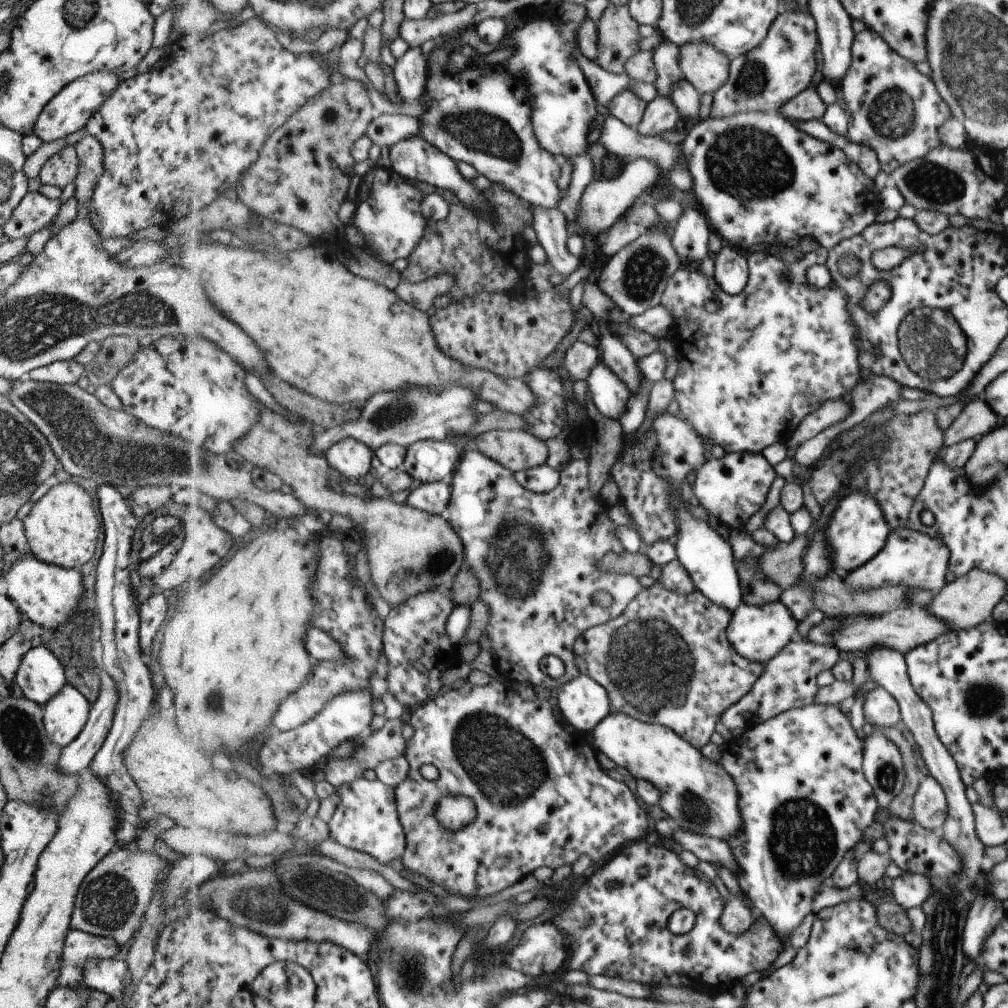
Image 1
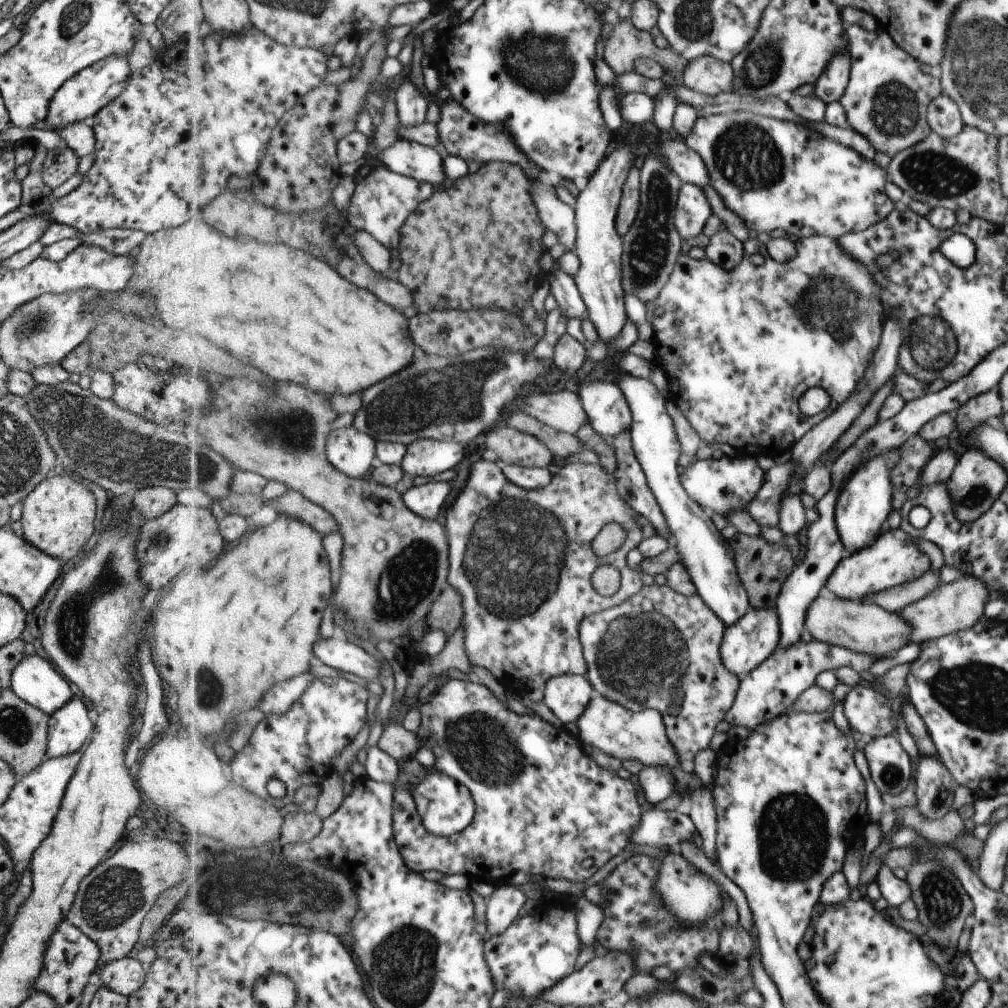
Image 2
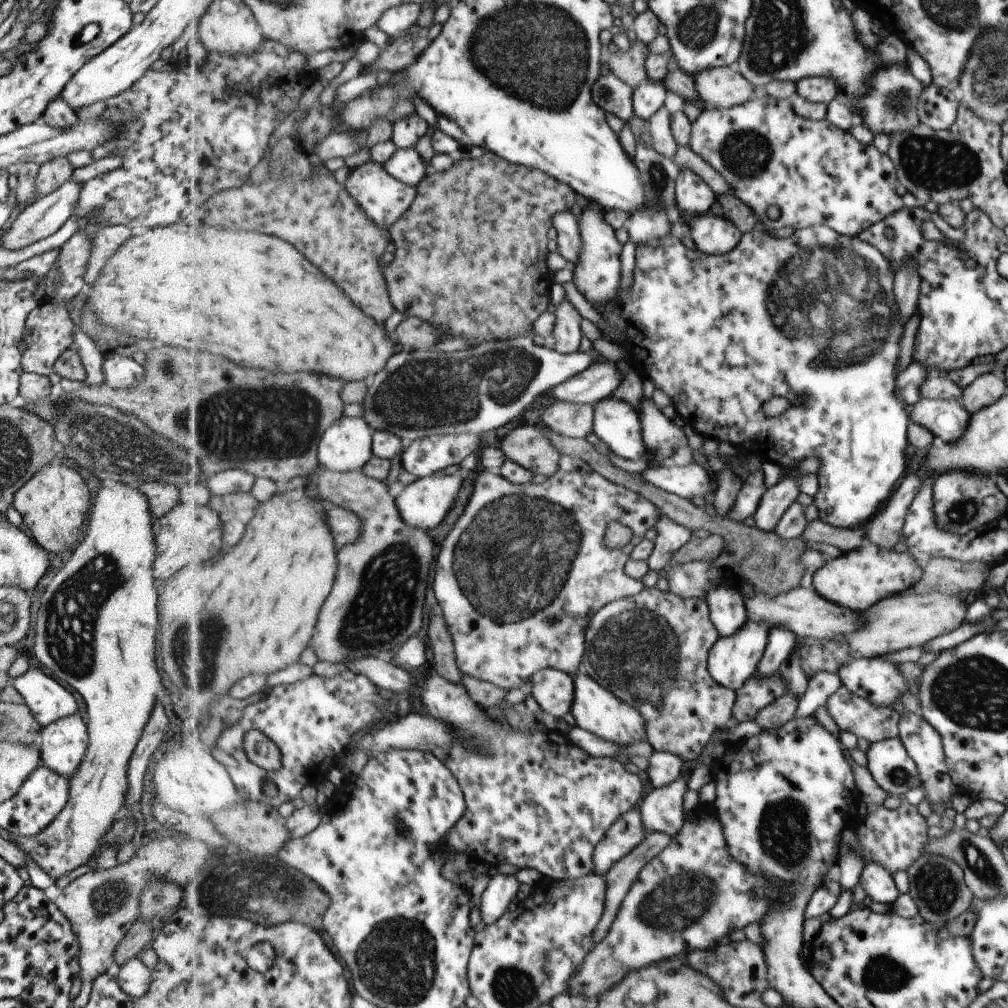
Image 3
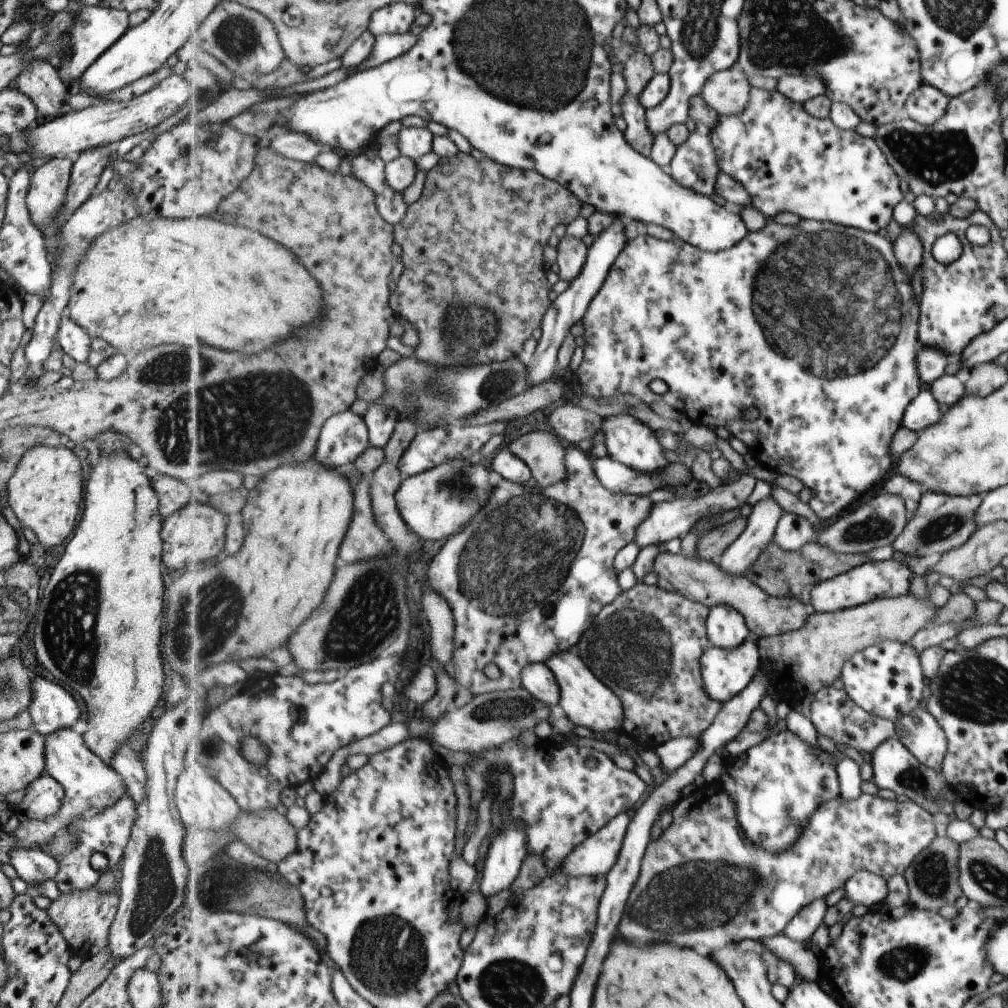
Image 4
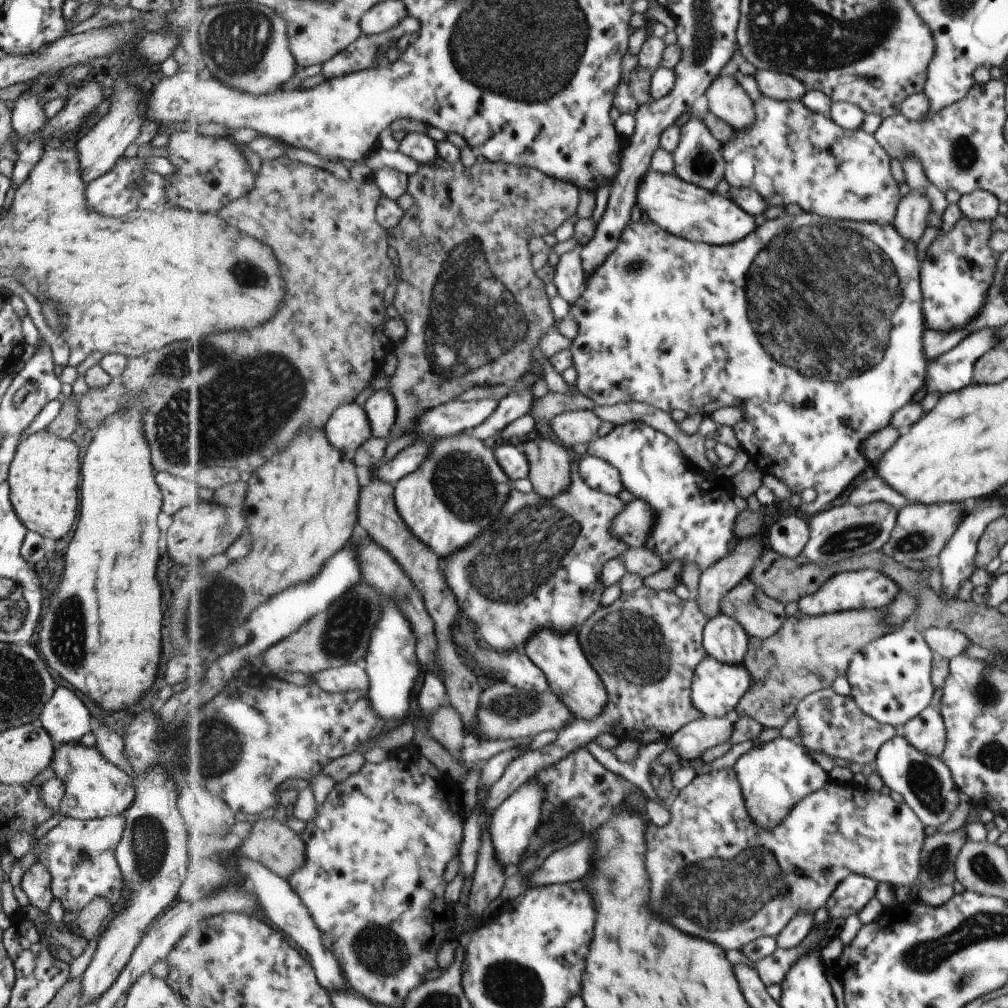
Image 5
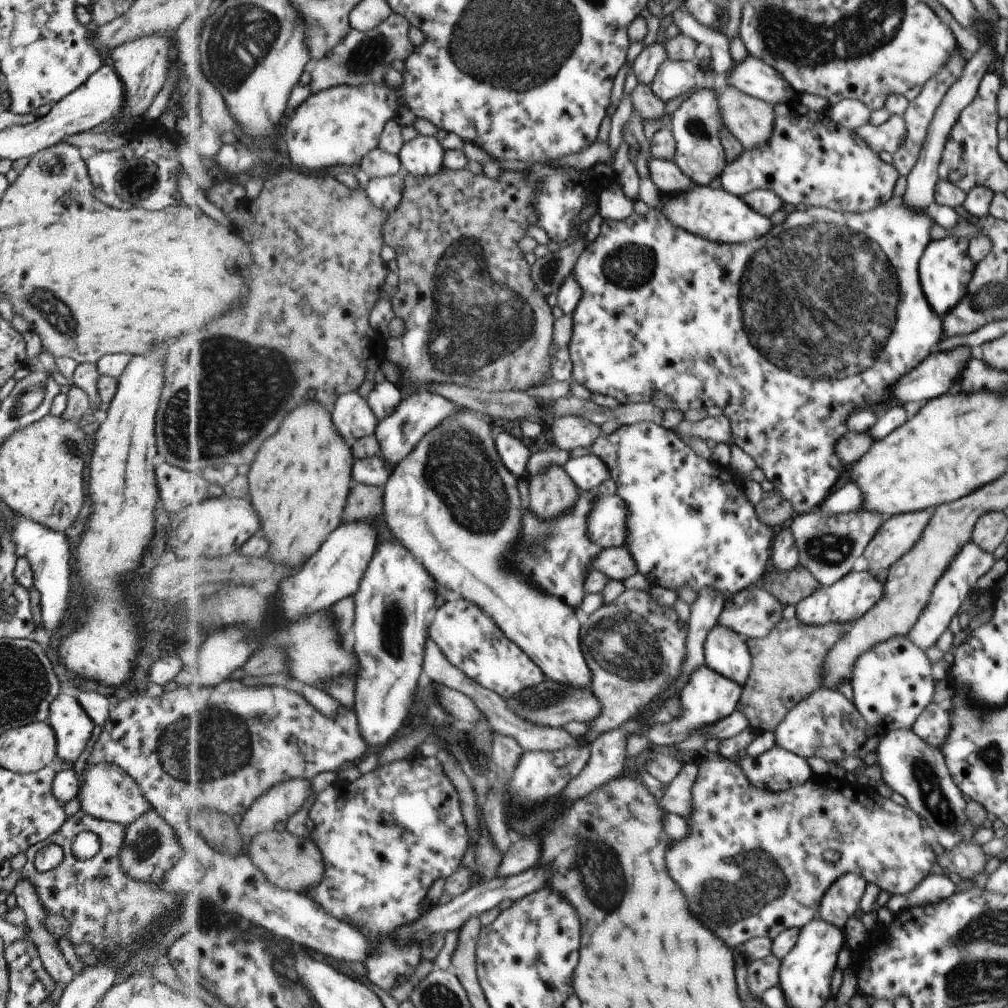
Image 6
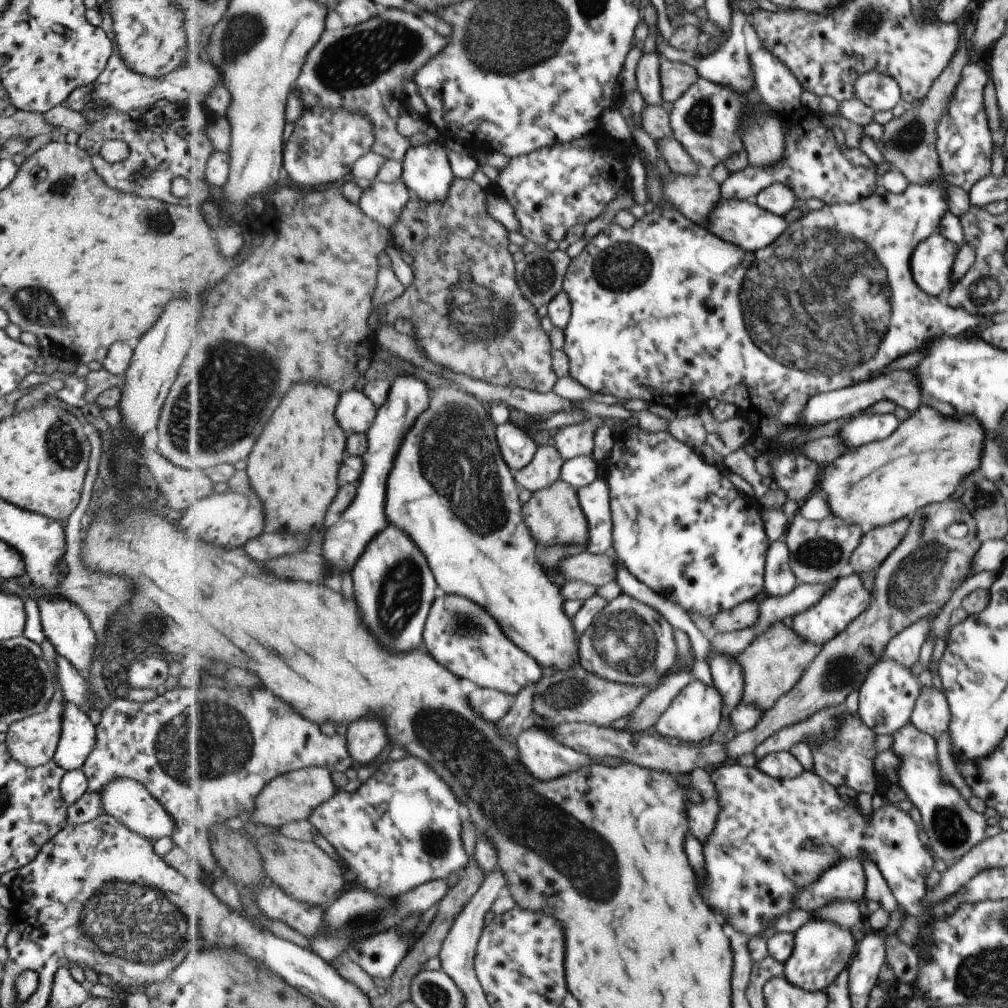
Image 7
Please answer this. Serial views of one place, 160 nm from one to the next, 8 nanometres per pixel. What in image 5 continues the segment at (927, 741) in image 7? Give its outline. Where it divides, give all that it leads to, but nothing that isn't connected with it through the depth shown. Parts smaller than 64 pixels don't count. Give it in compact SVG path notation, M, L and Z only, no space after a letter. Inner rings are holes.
M895 735L884 742L875 753L877 777L891 792L901 795L903 803L908 804L925 826L938 828L948 818L958 803L959 790L956 788L948 765L940 758L930 757L912 747L904 737Z

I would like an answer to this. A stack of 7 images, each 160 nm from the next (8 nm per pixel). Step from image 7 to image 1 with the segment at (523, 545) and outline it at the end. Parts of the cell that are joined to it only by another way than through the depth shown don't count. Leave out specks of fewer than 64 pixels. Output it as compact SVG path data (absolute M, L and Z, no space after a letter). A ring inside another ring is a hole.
M450 481L423 483L408 496L407 503L412 508L435 515L446 514L453 498L453 485ZM615 712L609 714L595 730L591 730L591 744L604 753L617 766L626 769L636 779L653 782L661 790L661 809L667 814L667 820L674 830L689 830L695 834L709 834L713 838L729 841L743 831L743 814L739 808L737 784L733 776L709 758L703 752L683 740L671 728L663 724L644 722L637 718Z

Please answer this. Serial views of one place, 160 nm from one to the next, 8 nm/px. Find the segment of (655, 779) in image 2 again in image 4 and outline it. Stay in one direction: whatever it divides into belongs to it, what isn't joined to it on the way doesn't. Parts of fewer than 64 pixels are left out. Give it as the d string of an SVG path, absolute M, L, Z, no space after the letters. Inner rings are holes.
M679 737L655 748L660 759L660 772L674 773L688 760L696 755L700 747L700 739L695 737Z

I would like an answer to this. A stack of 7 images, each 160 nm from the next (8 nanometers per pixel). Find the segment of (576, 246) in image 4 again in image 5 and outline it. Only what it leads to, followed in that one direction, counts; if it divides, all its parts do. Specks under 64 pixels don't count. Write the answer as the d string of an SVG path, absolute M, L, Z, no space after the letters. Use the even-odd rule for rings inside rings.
M575 248L559 256L554 284L558 294L571 306L585 292L588 283L581 256L582 249Z

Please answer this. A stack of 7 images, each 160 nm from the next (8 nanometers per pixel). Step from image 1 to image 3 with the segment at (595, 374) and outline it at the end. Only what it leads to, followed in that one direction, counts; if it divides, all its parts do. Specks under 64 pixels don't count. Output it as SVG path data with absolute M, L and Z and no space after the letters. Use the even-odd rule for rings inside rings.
M605 397L594 409L594 432L610 450L625 458L647 454L640 413L629 401Z

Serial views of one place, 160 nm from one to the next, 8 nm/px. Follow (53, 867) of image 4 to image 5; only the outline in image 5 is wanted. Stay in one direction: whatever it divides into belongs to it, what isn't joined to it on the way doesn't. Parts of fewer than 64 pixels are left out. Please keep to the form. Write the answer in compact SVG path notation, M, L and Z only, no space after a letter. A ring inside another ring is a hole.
M39 861L23 871L20 879L20 888L29 900L29 905L46 912L52 901L52 892L50 891L50 874L48 868L45 868Z

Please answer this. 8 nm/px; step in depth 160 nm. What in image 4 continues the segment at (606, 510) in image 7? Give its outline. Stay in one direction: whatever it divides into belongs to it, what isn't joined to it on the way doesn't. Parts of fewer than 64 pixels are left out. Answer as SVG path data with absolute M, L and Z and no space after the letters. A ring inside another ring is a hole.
M744 474L726 485L710 490L707 495L700 496L699 498L685 497L669 502L655 503L652 508L652 514L640 526L634 543L639 544L641 548L645 548L651 545L667 544L673 538L687 536L691 532L691 529L696 526L696 523L704 517L708 515L720 515L721 513L739 509L741 506L748 504L749 497L753 494L757 481L758 478L755 474L751 476Z

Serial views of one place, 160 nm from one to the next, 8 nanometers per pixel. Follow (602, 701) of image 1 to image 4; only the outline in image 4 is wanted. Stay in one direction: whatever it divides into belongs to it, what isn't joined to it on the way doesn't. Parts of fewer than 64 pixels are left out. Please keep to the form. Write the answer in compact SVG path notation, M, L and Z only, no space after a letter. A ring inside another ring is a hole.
M531 663L522 672L522 686L549 708L560 706L562 688L547 663Z

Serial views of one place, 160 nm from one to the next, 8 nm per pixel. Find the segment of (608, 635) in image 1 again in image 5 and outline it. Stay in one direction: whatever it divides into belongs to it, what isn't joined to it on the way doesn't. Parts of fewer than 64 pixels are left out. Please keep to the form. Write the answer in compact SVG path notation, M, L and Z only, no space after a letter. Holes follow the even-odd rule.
M644 584L635 592L623 592L621 598L613 604L602 605L587 623L582 624L577 632L578 639L592 667L604 680L604 685L608 688L610 703L603 715L591 720L575 720L573 724L557 732L557 738L553 743L540 749L527 751L509 763L501 778L490 787L490 793L486 796L484 803L475 806L475 810L467 816L460 850L462 860L460 874L464 880L473 874L475 866L478 865L483 837L490 828L494 812L525 783L531 781L538 771L557 764L578 748L586 747L603 732L614 734L621 741L632 740L643 745L651 744L669 740L684 726L705 717L704 712L693 704L692 684L696 678L696 668L708 656L704 647L704 630L709 621L708 614L700 607L695 598L684 599L675 591L653 590Z

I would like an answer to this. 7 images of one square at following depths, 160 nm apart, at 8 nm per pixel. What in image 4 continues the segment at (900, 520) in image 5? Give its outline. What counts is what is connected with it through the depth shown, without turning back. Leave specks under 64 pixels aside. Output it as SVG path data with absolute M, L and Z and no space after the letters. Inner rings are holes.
M924 491L918 504L917 512L906 521L901 534L894 538L891 548L908 556L929 556L943 554L963 546L977 531L974 515L980 506L982 495L948 495L942 492ZM893 559L865 561L854 565L846 573L819 581L811 589L811 604L820 613L834 613L868 603L873 599L901 596L908 592L909 579L912 576L911 568Z

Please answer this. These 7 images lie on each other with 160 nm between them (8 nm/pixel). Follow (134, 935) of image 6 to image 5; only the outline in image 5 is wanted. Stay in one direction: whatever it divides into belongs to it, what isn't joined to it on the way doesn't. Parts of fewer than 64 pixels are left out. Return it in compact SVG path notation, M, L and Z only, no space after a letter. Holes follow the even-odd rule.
M107 815L88 821L64 817L36 841L33 850L37 861L48 868L52 898L61 903L69 917L77 914L95 896L107 898L111 904L119 900L123 884L114 850L123 827L122 815Z

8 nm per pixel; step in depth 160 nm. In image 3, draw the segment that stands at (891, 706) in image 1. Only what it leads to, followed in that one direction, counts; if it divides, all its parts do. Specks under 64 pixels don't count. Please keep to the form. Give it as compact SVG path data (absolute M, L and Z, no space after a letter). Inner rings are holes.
M845 685L834 692L825 706L834 722L841 730L855 734L856 738L863 738L867 742L895 739L898 736L898 713L889 707L876 707L868 700L855 696Z

